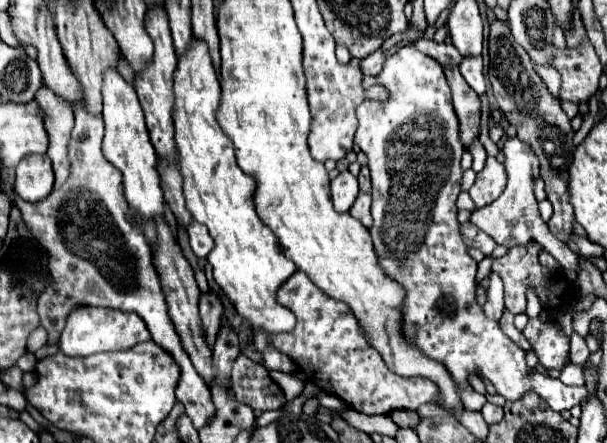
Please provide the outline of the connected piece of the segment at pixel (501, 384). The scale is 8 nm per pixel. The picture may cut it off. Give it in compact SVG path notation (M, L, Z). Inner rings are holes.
M405 46L385 60L381 74L363 78L365 90L375 84L383 86L389 92L389 98L387 102L363 100L357 106L359 128L355 132L355 144L369 158L373 184L373 226L369 232L379 256L379 264L383 266L385 274L389 274L407 290L403 304L405 338L415 342L429 358L443 362L453 380L461 386L467 384L467 376L471 372L481 370L481 374L505 400L515 400L521 398L527 390L535 390L545 402L549 402L555 412L563 412L575 404L581 404L587 398L585 386L565 386L561 380L547 378L539 372L533 372L533 378L525 378L525 352L501 332L495 320L489 320L483 314L483 308L475 300L477 262L467 254L467 246L461 240L455 206L455 200L461 192L459 182L463 170L459 162L465 146L459 138L459 120L451 104L451 92L441 64L431 56L421 54L415 46Z

